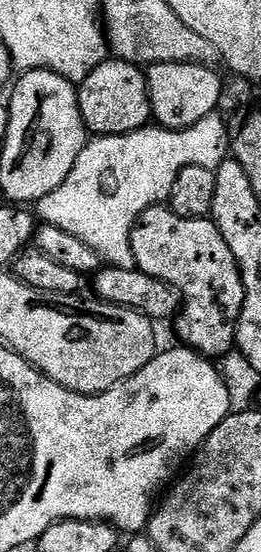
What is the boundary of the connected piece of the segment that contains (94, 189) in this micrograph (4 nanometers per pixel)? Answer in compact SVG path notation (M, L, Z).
M204 129L179 131L180 146L84 146L78 160L74 160L74 168L70 168L70 176L66 176L66 180L62 180L54 192L35 203L34 210L39 221L54 224L62 228L62 232L70 232L70 236L78 236L78 240L90 244L90 248L94 248L94 252L98 252L107 265L135 270L132 230L136 221L150 207L167 203L171 199L174 180L178 180L178 172L182 172L182 168L201 166L215 170L229 157L229 131Z

